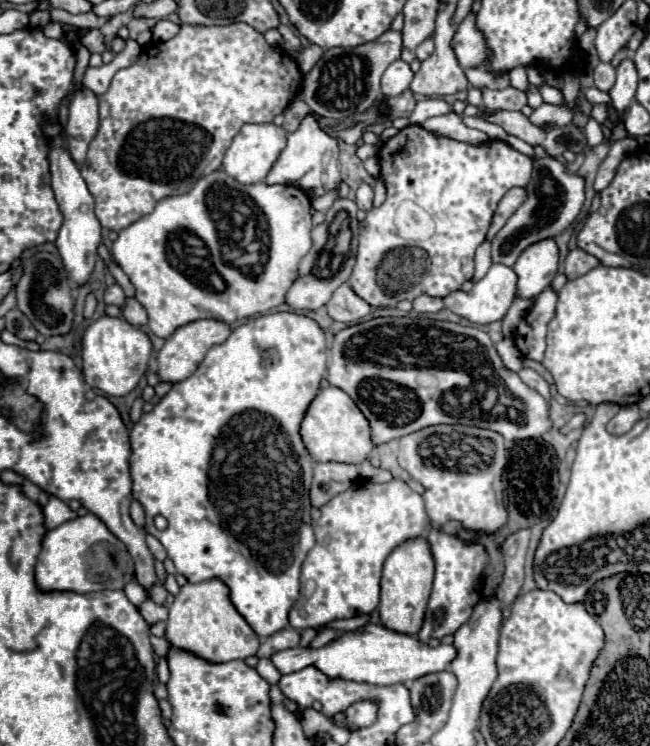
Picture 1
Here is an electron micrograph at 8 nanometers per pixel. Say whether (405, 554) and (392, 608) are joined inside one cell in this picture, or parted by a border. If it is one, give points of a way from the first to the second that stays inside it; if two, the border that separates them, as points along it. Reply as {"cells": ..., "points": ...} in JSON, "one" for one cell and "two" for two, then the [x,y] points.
{"cells":"one","points":[[398,607]]}

